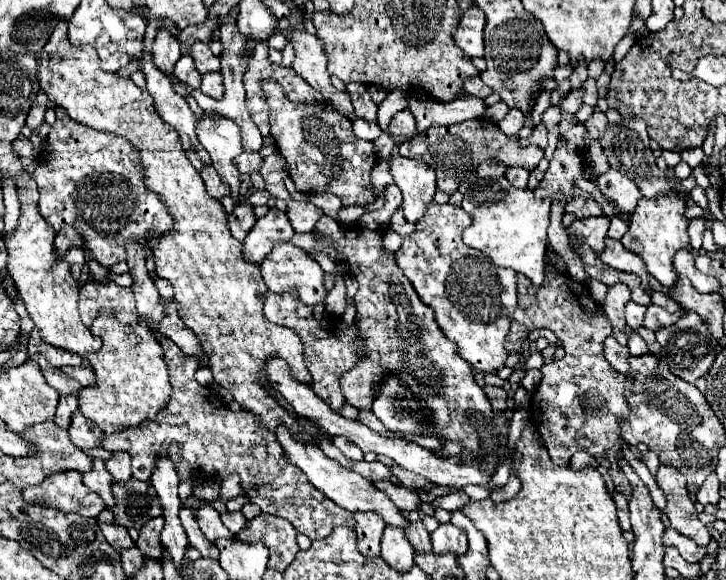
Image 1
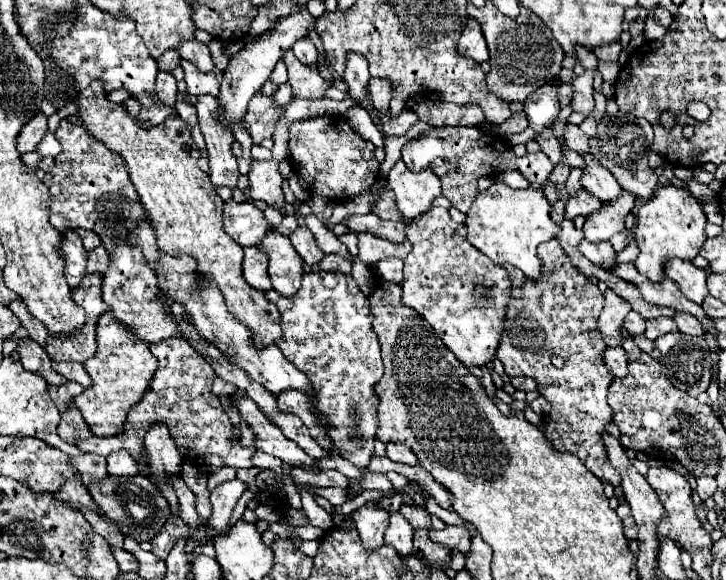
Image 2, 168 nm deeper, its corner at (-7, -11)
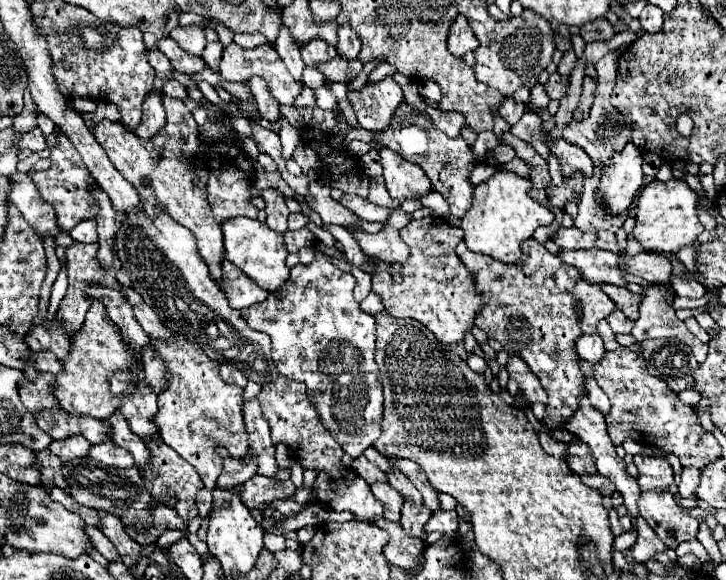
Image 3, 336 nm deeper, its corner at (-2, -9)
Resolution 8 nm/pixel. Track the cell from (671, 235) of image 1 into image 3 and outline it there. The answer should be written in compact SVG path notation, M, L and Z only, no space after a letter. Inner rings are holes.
M671 179L667 183L653 181L643 187L637 199L637 213L635 213L635 229L633 237L643 245L649 253L667 253L675 255L681 247L693 245L697 235L703 231L703 225L697 219L697 193L689 189L685 181Z

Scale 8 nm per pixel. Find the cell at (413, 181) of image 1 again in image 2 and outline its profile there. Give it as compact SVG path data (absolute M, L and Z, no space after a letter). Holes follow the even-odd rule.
M398 161L388 173L388 187L396 195L396 203L406 221L426 213L432 201L440 195L440 179L432 171L410 171L404 161Z

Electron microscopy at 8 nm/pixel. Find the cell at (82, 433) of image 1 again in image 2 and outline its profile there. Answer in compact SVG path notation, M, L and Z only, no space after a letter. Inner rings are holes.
M70 405L68 411L60 415L58 435L60 435L66 443L74 443L76 439L88 439L92 433L90 433L88 425L84 423L80 411L78 411L74 405Z

